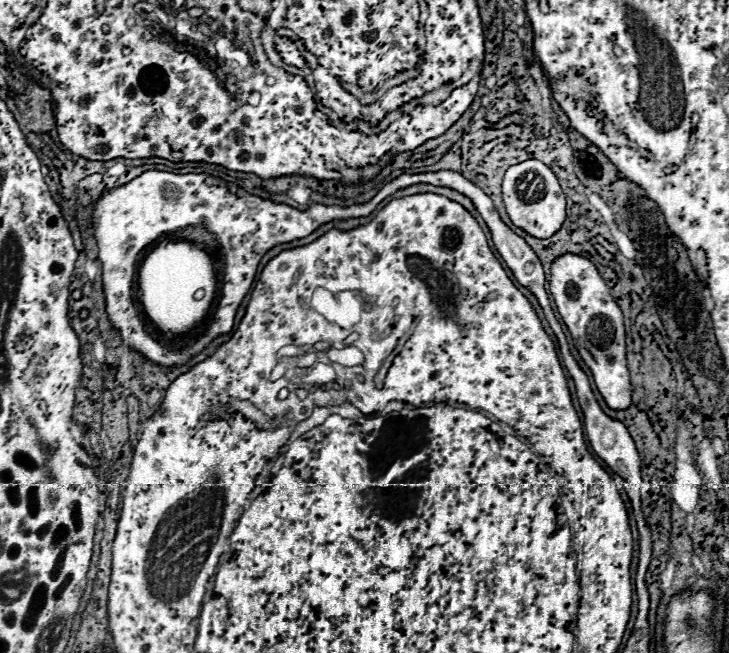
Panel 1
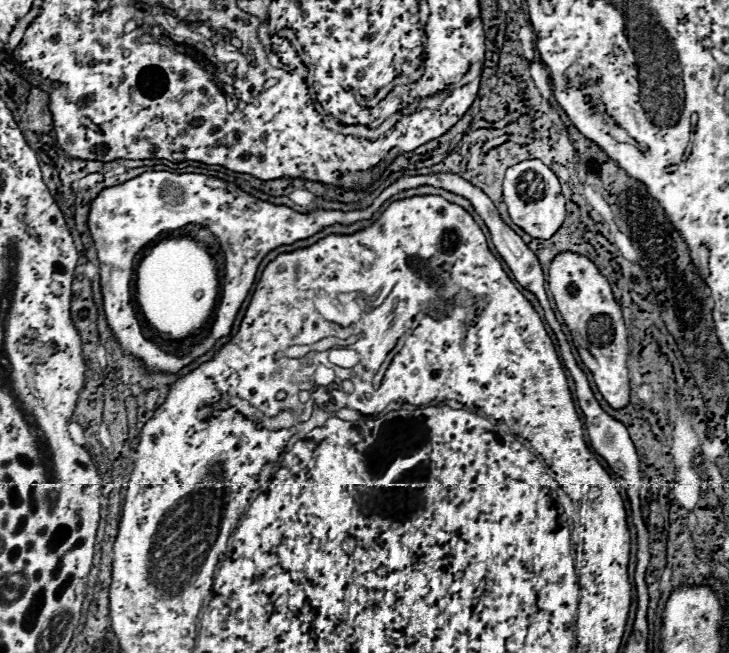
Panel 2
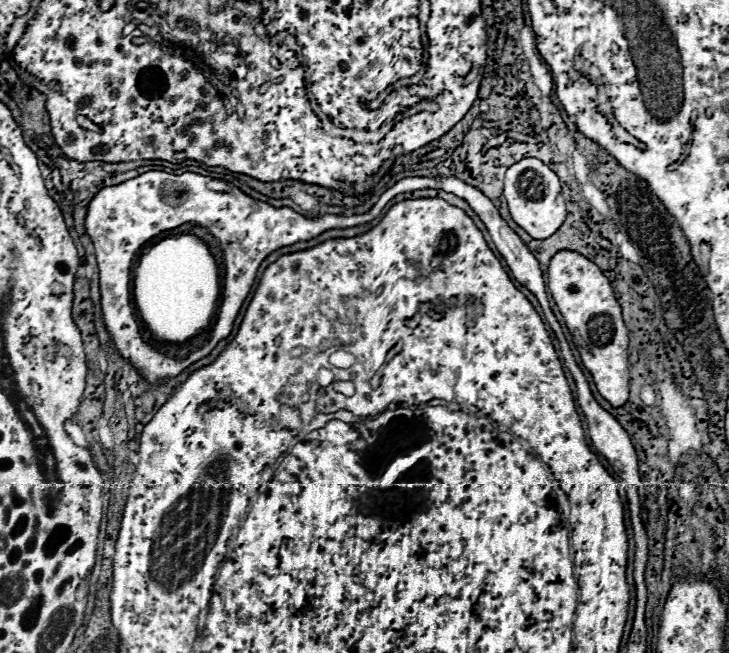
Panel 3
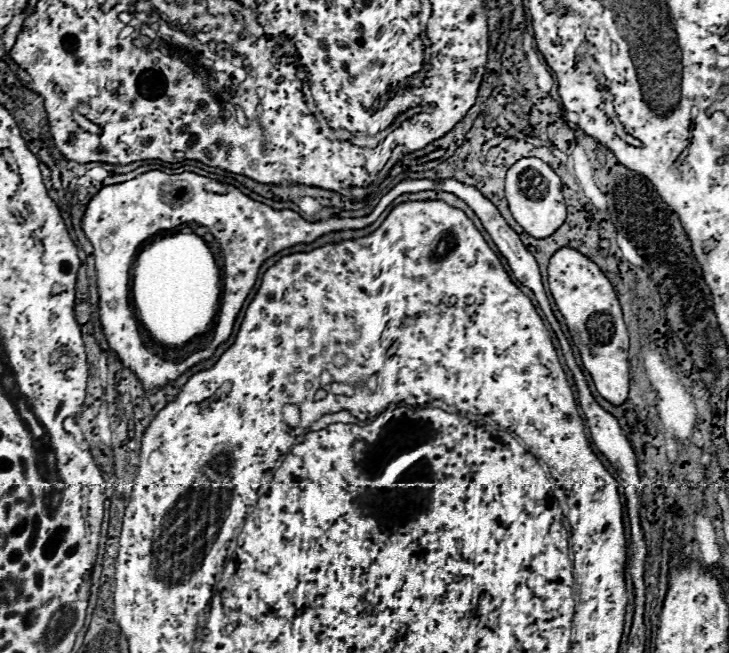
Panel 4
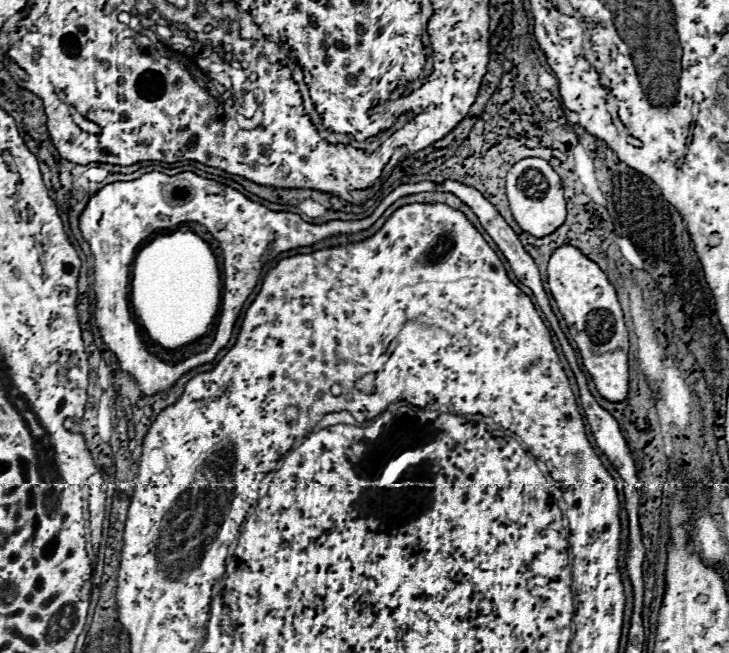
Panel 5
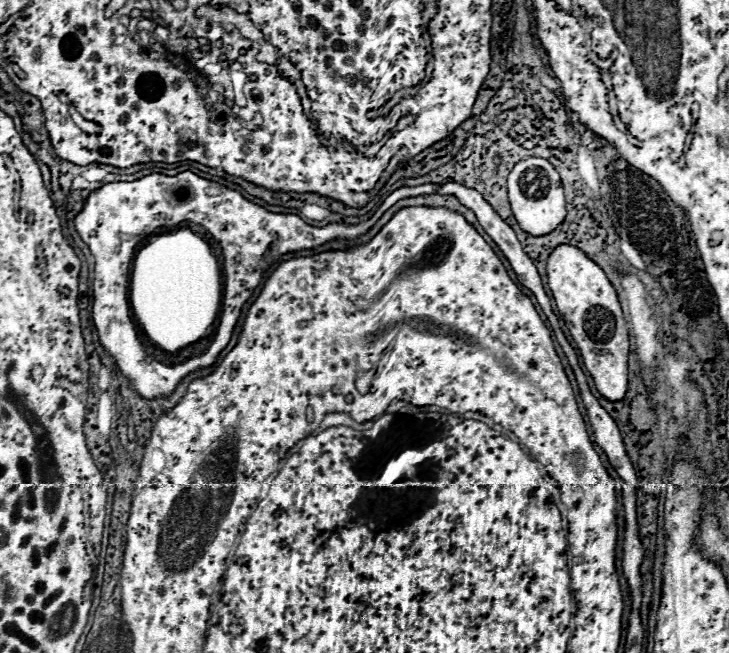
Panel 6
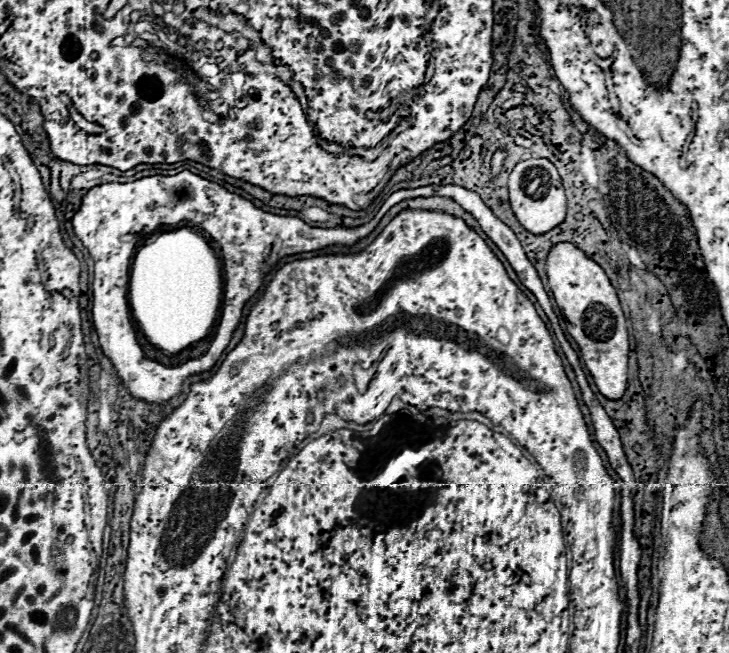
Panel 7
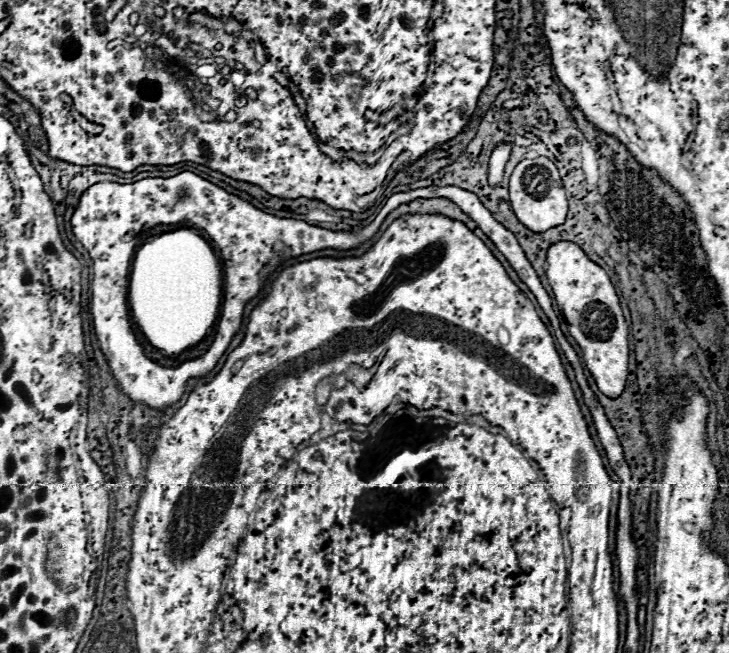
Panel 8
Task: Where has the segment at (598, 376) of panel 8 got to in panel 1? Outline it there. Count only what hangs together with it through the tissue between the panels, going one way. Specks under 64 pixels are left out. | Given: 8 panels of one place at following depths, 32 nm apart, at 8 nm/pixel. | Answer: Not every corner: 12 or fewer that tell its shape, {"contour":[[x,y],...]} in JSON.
{"contour":[[552,264],[550,292],[612,410],[632,404],[622,310],[596,266]]}

